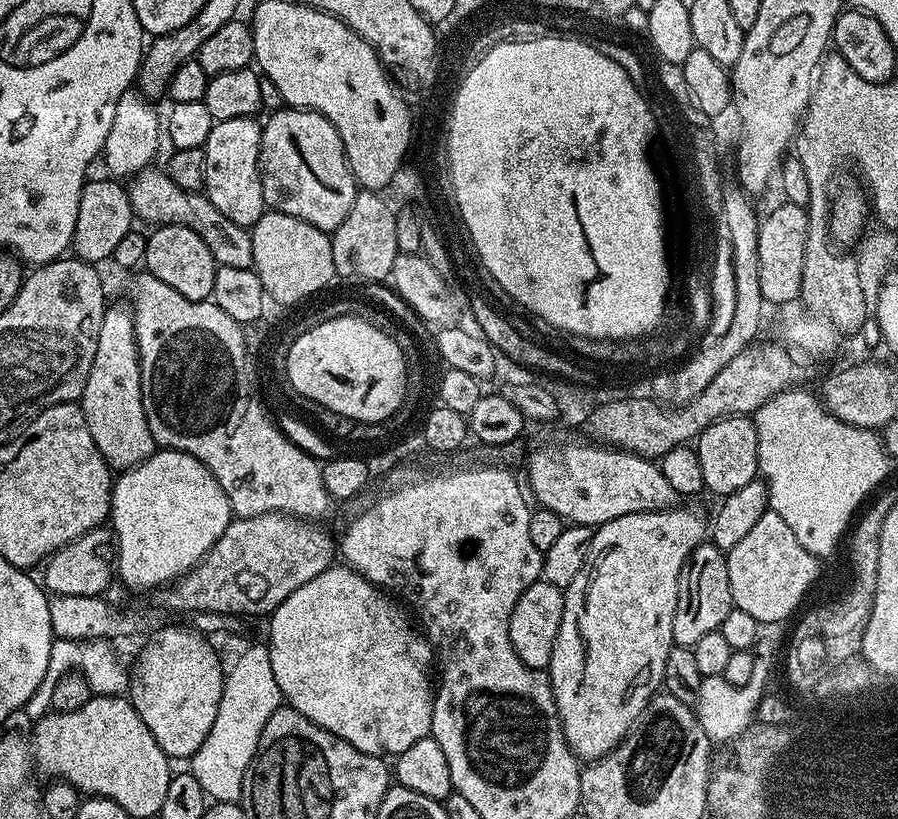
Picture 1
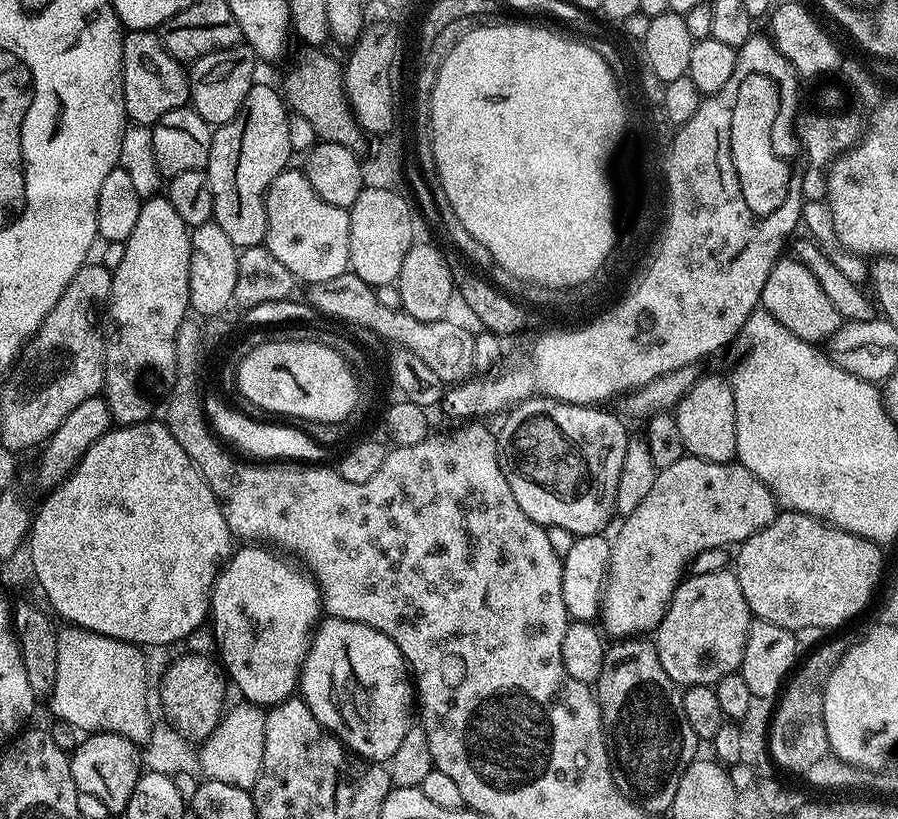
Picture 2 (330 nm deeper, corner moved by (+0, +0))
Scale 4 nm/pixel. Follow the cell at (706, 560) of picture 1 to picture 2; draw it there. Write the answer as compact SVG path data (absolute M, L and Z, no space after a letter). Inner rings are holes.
M735 571L689 575L681 579L662 622L654 630L654 643L662 670L666 670L678 686L716 685L732 672L740 671L753 619L746 598L742 598L742 586L738 586Z

